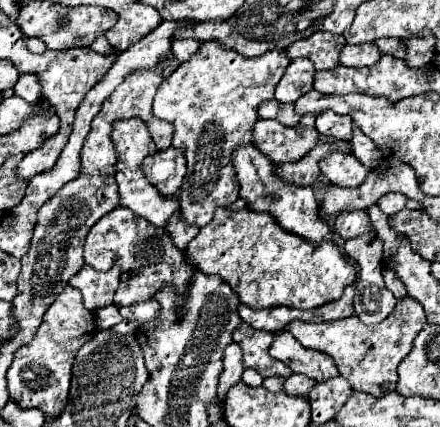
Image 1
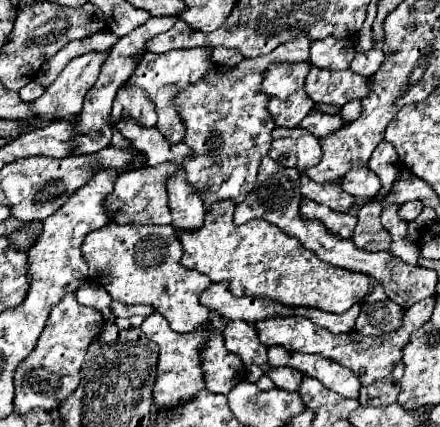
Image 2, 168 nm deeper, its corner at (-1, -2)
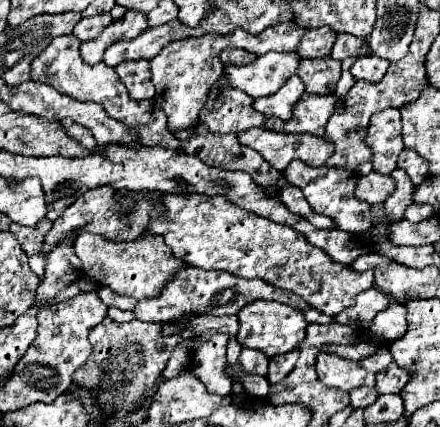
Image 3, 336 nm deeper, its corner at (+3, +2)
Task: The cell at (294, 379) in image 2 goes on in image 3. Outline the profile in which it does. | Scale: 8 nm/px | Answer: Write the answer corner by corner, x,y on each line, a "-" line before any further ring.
299,349
283,353
283,355
275,355
269,359
269,373
267,373
269,383
279,383
281,379
285,379
291,373
291,369
295,367
295,361
299,357
297,353
299,353

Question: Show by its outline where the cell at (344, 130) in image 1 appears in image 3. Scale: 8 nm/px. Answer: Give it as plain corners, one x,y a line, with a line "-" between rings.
305,93
293,107
293,117
289,121
275,119
273,115
265,115
265,129
279,133
311,133
323,135
329,117
335,111
337,95
311,95

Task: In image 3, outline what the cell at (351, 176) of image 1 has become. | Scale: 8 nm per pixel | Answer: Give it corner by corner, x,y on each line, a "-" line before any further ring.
371,171
369,175
359,177
355,195
357,199
367,201
369,205
377,205
377,203
383,203
393,191
395,191
395,181
391,177
375,175
375,171

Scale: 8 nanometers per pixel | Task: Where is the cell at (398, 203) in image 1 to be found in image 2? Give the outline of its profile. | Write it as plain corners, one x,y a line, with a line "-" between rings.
407,201
407,203
399,205
399,217
409,223
409,221
413,221
421,213
421,209
423,209
423,203
419,203
419,201

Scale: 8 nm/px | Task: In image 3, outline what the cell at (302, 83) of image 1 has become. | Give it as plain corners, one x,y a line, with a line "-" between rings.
267,53
251,65
227,65
223,73
231,87
245,91
253,99
257,99
277,93
279,87
287,81
287,75
293,75
297,71
297,65
297,53

